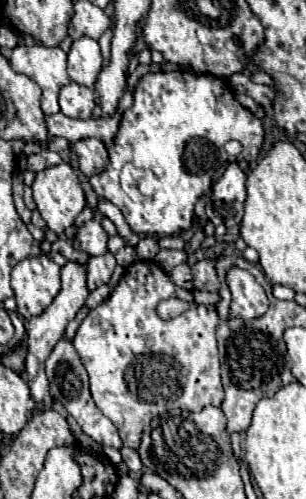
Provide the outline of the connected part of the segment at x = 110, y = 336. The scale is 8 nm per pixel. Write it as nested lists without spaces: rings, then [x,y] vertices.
[[[137,261],[125,271],[111,295],[87,313],[73,339],[87,369],[95,405],[113,421],[123,445],[131,449],[137,449],[143,429],[155,415],[173,407],[201,411],[207,405],[219,407],[223,401],[215,339],[221,317],[217,311],[197,305],[165,321],[157,315],[157,303],[169,297],[193,303],[193,295],[173,285],[159,265]]]

